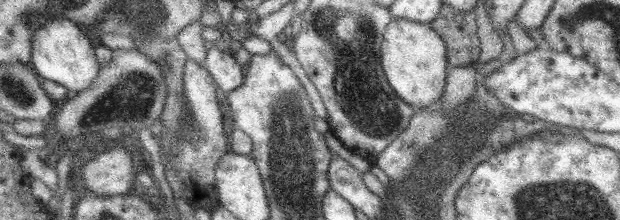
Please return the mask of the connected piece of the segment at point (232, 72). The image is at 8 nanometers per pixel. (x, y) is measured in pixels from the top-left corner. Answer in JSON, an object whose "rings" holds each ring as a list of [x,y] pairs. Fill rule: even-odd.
{"rings":[[[215,47],[206,50],[205,66],[213,83],[223,92],[229,92],[243,84],[244,68],[237,64],[229,52],[221,52]]]}

